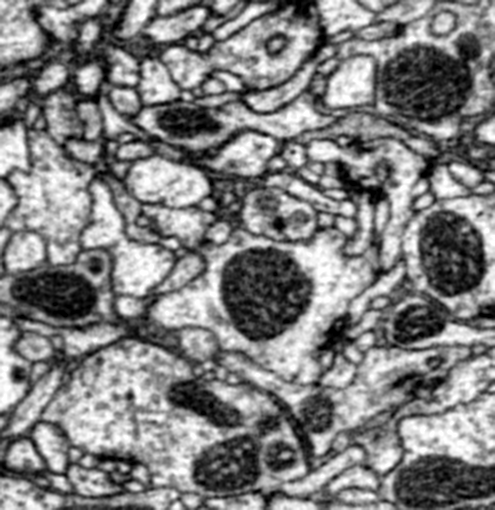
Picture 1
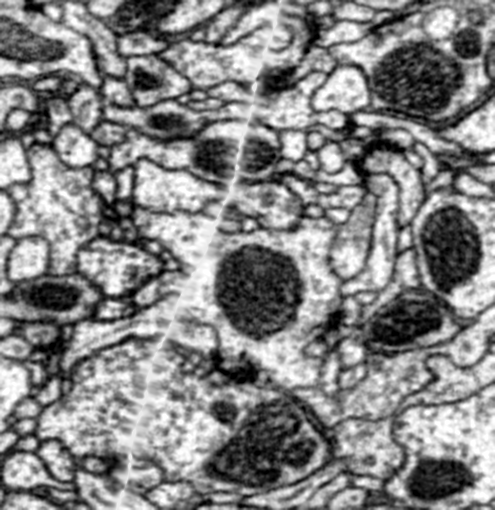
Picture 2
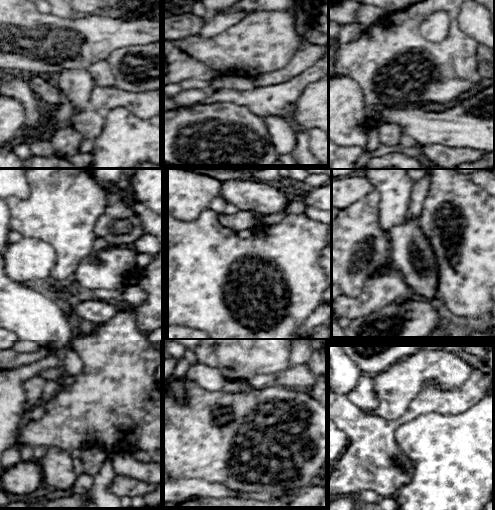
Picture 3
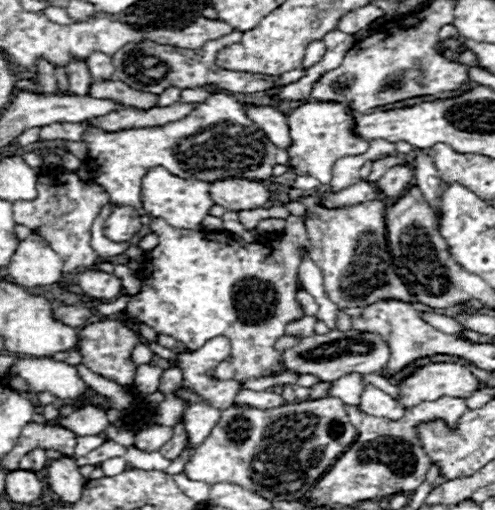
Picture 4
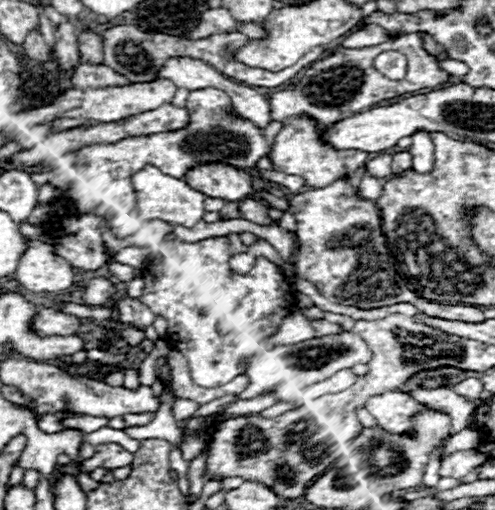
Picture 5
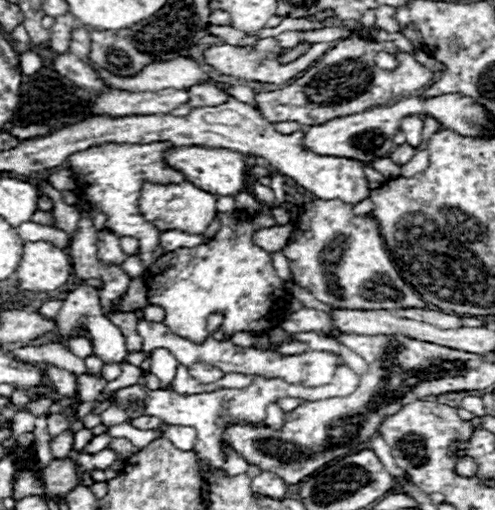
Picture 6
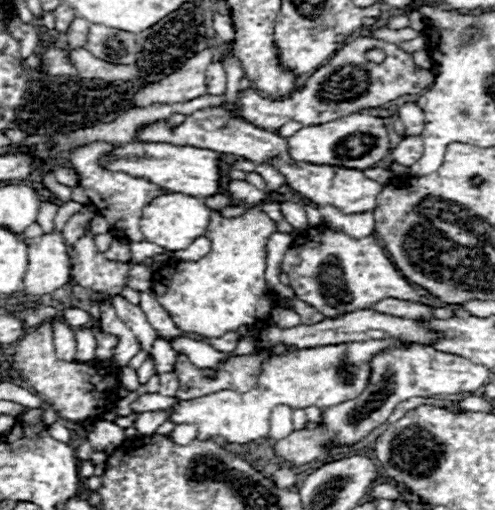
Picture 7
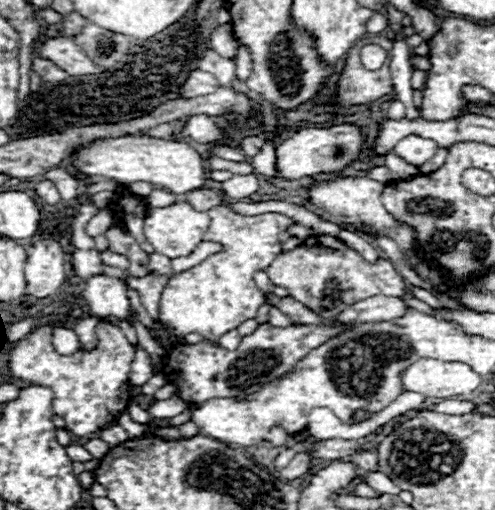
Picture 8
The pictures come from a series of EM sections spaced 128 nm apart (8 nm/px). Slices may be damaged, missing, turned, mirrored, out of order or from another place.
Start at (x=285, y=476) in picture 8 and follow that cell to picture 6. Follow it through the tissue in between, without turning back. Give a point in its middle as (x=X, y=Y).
(x=266, y=485)

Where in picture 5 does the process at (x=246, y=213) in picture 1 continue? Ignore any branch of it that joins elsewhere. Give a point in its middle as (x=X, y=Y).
(x=216, y=182)

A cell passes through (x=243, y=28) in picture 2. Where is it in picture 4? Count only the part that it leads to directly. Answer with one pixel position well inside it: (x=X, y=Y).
(x=151, y=68)

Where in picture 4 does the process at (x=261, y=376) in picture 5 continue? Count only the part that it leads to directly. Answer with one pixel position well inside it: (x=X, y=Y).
(x=338, y=352)

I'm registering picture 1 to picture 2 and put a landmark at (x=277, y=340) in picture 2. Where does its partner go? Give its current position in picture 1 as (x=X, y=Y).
(x=276, y=344)

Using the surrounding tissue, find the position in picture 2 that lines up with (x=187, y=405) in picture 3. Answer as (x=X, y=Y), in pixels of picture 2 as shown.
(x=197, y=406)

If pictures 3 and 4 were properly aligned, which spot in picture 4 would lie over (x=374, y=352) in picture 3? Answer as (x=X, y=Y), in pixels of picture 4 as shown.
(x=380, y=348)

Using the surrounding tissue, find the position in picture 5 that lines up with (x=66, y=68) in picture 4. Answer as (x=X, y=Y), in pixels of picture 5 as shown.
(x=63, y=64)

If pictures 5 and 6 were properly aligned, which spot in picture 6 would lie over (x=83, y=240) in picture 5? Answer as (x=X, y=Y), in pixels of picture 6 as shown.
(x=80, y=236)

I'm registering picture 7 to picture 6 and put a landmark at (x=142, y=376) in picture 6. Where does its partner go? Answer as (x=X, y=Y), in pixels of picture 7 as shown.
(x=140, y=376)

